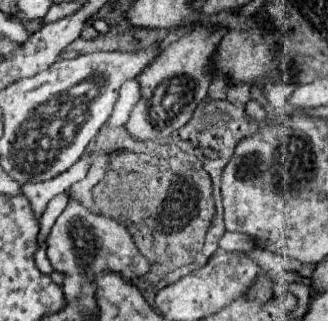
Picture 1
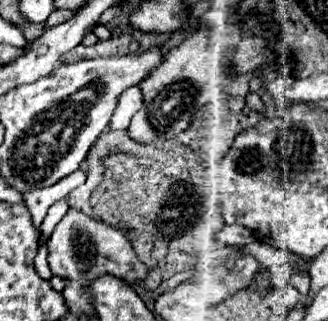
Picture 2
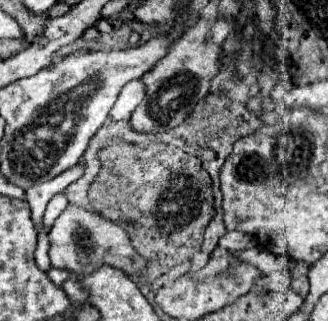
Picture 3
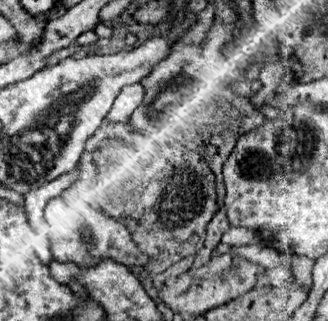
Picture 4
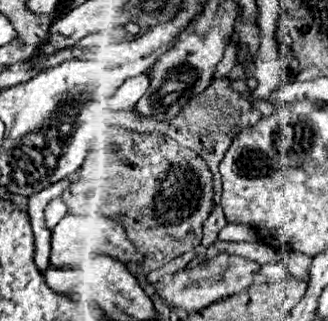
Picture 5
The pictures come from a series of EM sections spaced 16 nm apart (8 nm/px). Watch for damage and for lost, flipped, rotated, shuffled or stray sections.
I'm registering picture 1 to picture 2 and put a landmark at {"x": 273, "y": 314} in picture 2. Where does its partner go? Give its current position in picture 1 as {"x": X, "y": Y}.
{"x": 273, "y": 320}

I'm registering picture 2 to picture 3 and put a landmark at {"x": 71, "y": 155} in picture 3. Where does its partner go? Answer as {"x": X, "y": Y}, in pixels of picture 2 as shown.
{"x": 71, "y": 161}

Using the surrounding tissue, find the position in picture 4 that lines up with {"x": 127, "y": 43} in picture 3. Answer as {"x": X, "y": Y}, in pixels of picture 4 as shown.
{"x": 124, "y": 46}

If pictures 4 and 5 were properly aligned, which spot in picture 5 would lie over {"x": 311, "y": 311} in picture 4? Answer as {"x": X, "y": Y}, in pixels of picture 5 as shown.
{"x": 308, "y": 308}

